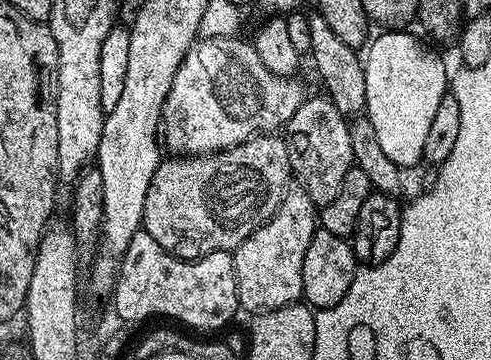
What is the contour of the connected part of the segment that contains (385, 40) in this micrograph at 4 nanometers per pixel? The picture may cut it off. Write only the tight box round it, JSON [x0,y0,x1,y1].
[363,28,449,168]

